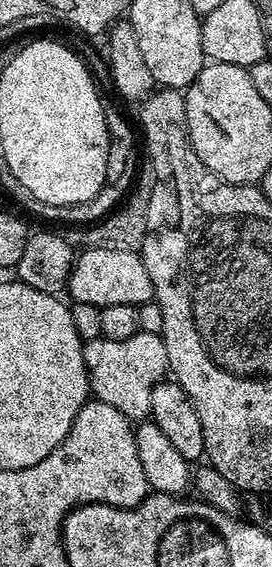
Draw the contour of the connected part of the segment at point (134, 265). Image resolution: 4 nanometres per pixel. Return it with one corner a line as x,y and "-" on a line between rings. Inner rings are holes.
101,247
83,248
83,250
75,256
66,291
67,294
72,294
72,297
70,297
72,303
85,303
86,305
94,305
98,308
105,307
106,305
130,305
131,307
138,308
141,304
148,303
154,299
154,285
150,281
150,273
146,273
144,260
140,258
137,252
127,251
126,249
102,249

